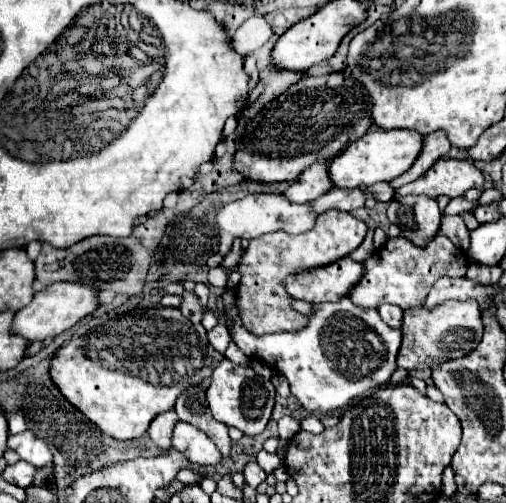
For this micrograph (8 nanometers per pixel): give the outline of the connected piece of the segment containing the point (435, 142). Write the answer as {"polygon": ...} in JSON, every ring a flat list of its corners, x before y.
{"polygon":[[434,131,434,133,426,135,426,137,424,137,424,143,422,143,422,151,420,151,420,155,416,157,414,165,412,165,406,173,402,173,400,177,392,179,392,181,390,181,390,187,392,187,392,189,398,189,398,187,402,187,402,185,406,185,406,183,410,183,410,181,414,181,414,179,418,179,418,177,424,175,440,157,444,157,448,151,450,151,450,141,446,141,446,135,444,135,444,133]]}

